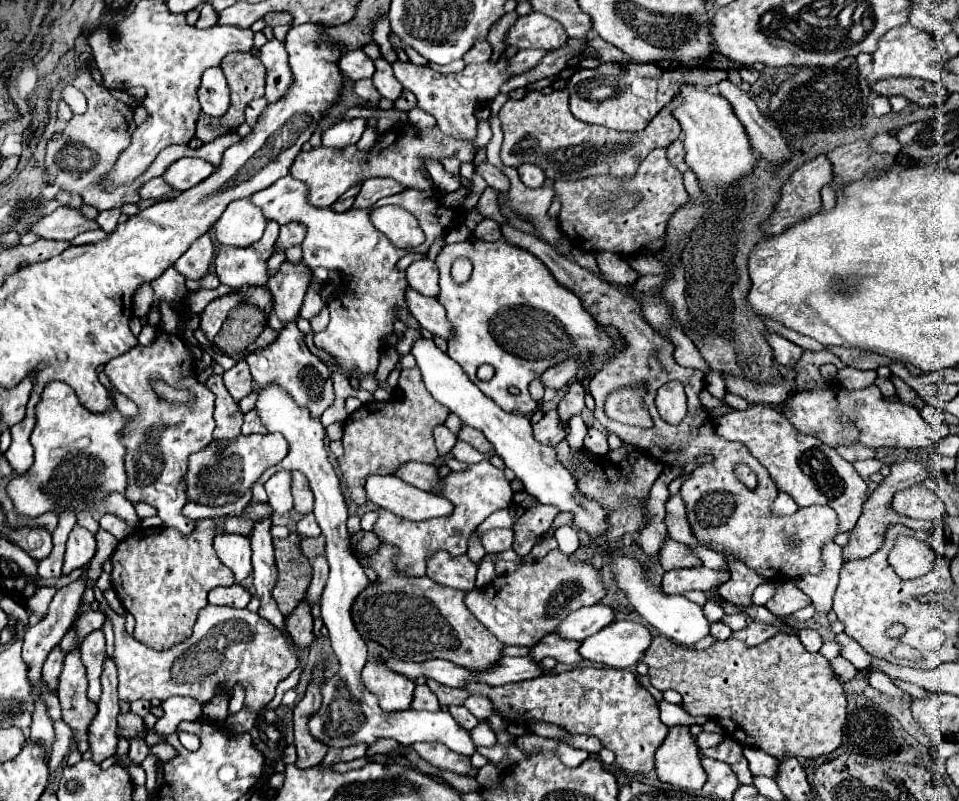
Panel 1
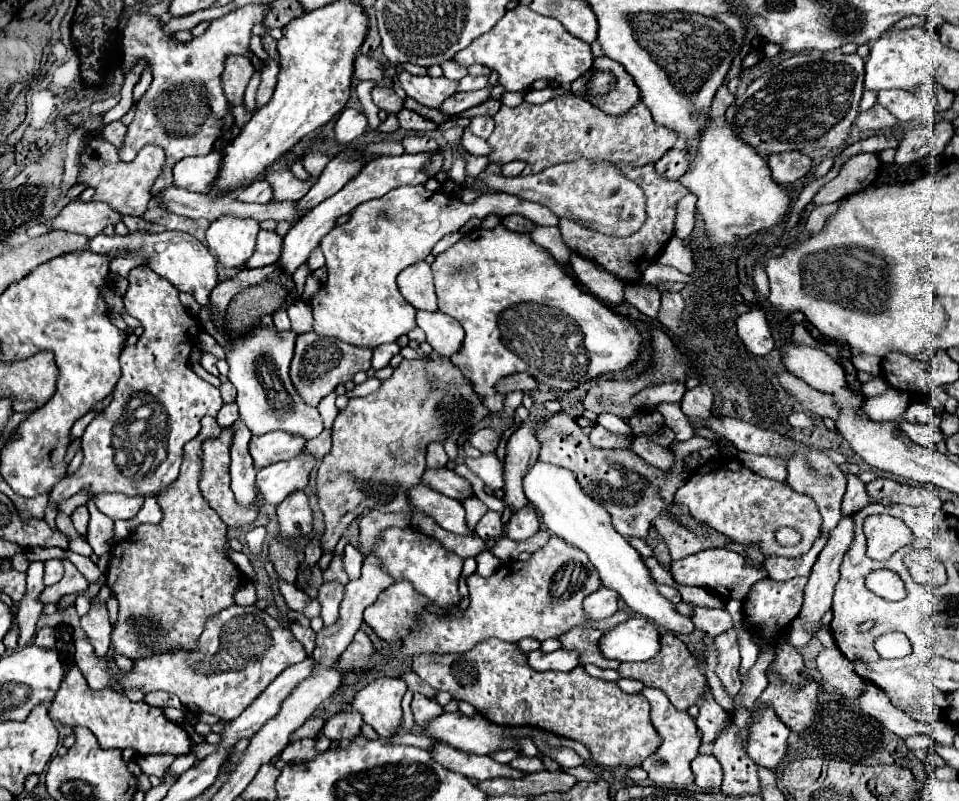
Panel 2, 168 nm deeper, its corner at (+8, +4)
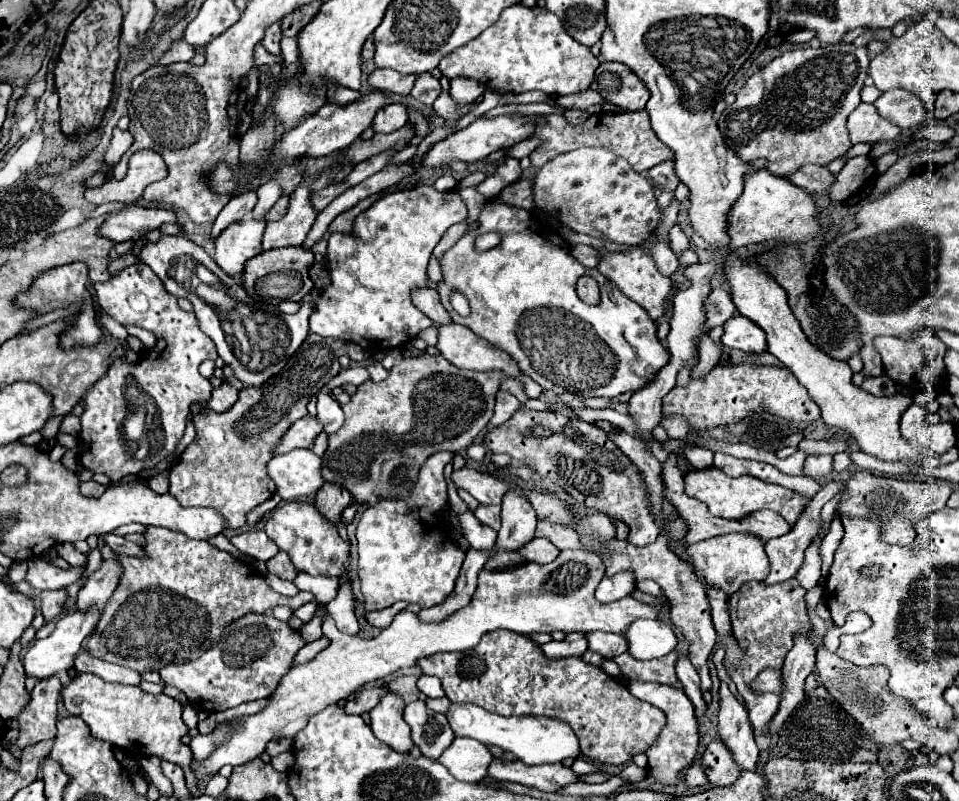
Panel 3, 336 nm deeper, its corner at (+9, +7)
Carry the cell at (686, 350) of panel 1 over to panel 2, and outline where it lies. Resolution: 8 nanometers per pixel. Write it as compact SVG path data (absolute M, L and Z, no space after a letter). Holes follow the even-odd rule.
M634 284L634 286L624 288L624 298L650 320L658 320L660 292L656 288L648 286L648 284Z

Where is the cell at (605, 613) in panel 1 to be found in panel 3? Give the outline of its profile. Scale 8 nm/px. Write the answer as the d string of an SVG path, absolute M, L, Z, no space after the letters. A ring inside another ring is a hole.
M619 571L613 577L603 577L603 581L595 591L595 597L601 603L617 601L621 597L631 595L633 589L635 589L635 575L631 571Z

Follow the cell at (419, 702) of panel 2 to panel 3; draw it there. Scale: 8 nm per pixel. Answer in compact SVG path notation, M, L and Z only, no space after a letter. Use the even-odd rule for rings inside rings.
M413 701L405 707L405 721L411 727L411 739L429 759L437 759L455 739L447 717L427 709L425 701Z

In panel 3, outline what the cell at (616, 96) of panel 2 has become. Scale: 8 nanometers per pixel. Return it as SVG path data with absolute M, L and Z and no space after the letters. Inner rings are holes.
M601 63L595 71L591 89L595 89L609 103L615 103L627 111L643 111L649 99L645 83L621 63Z

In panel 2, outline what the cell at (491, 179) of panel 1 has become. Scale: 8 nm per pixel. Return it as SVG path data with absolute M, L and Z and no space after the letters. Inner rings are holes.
M580 160L572 164L558 164L530 176L506 178L496 174L482 174L480 178L492 190L538 202L542 206L548 206L558 218L580 222L582 226L588 226L602 234L628 236L634 234L644 222L644 192L636 182L622 176L620 170L608 162Z

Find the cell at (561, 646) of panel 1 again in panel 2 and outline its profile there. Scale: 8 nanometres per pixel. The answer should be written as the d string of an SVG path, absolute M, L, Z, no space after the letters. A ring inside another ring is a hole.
M572 628L568 632L564 632L562 636L558 636L560 648L566 652L578 652L578 660L582 666L586 664L596 664L603 669L614 669L620 666L620 662L616 660L606 660L600 658L600 652L596 650L596 642L600 638L600 630L596 628Z

